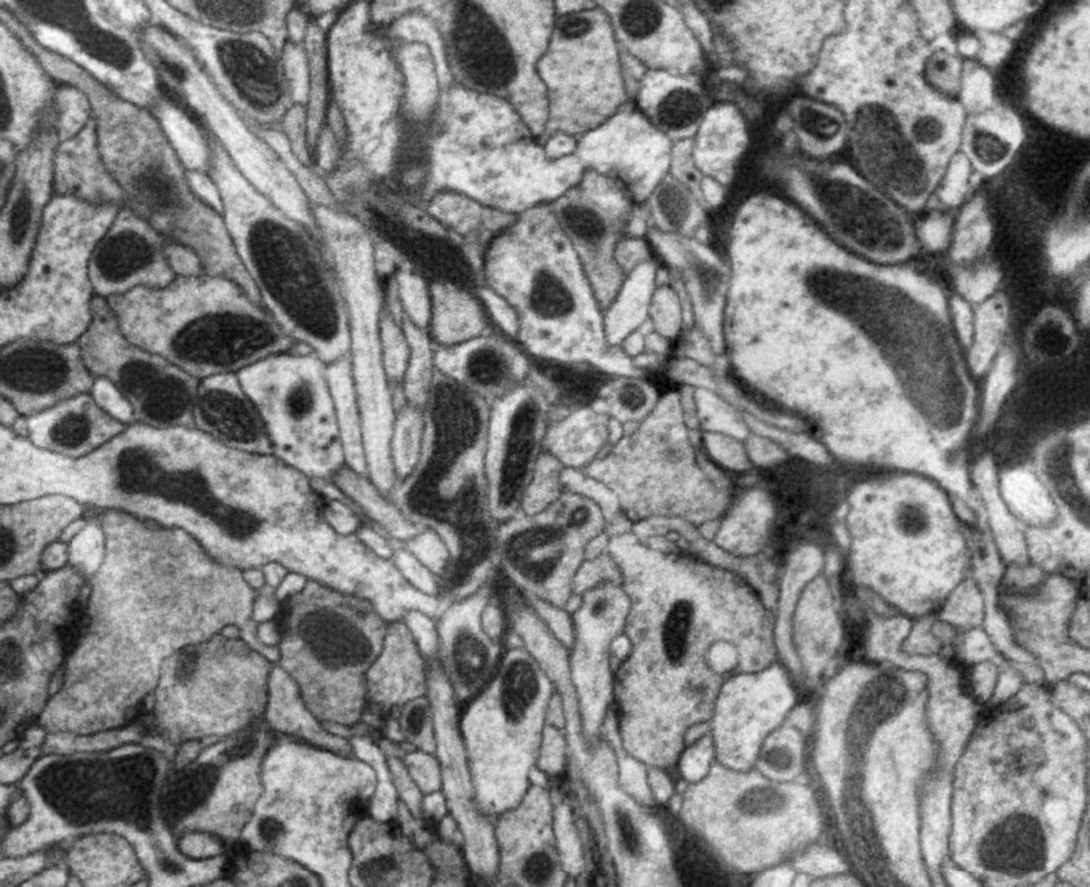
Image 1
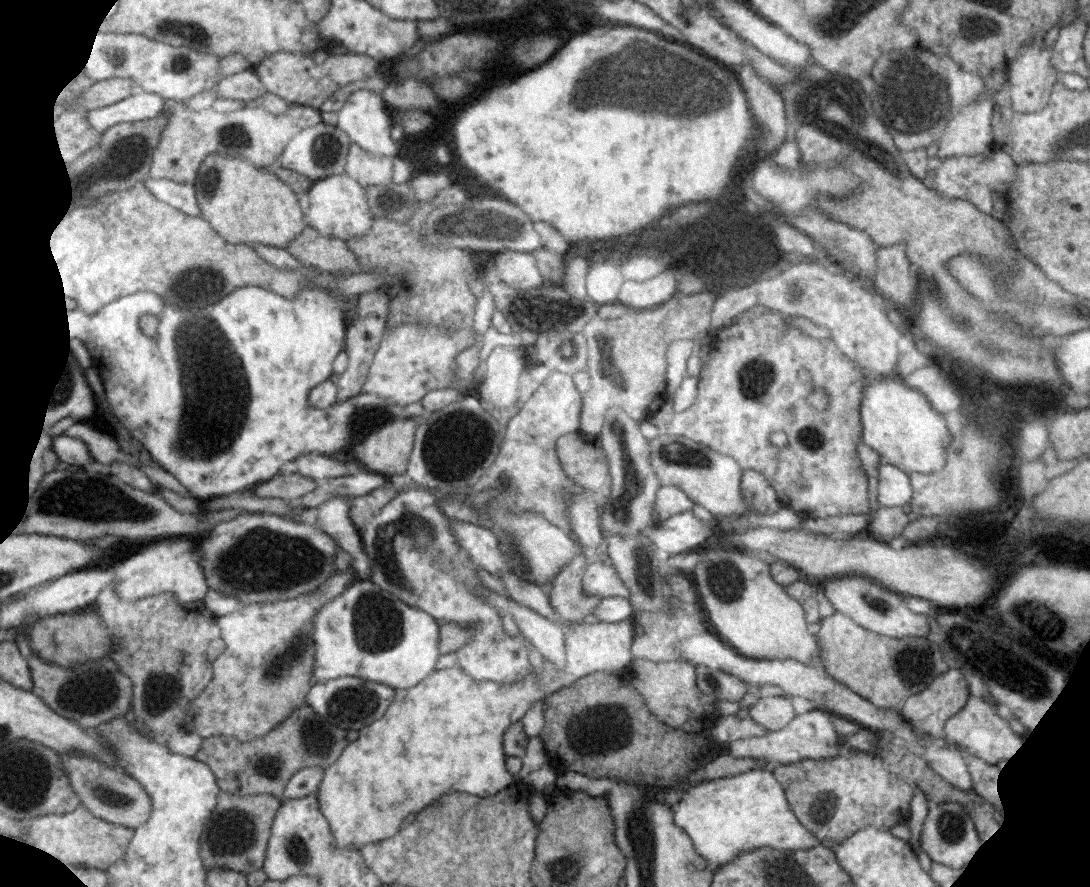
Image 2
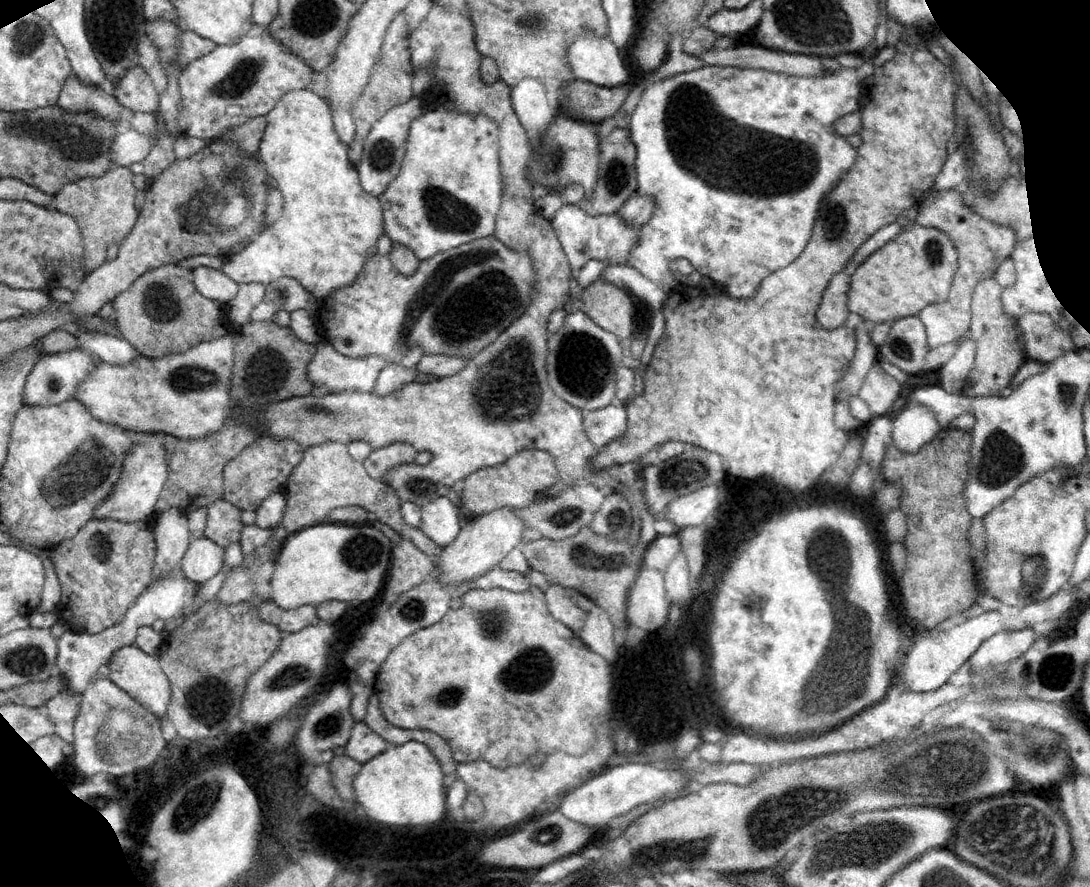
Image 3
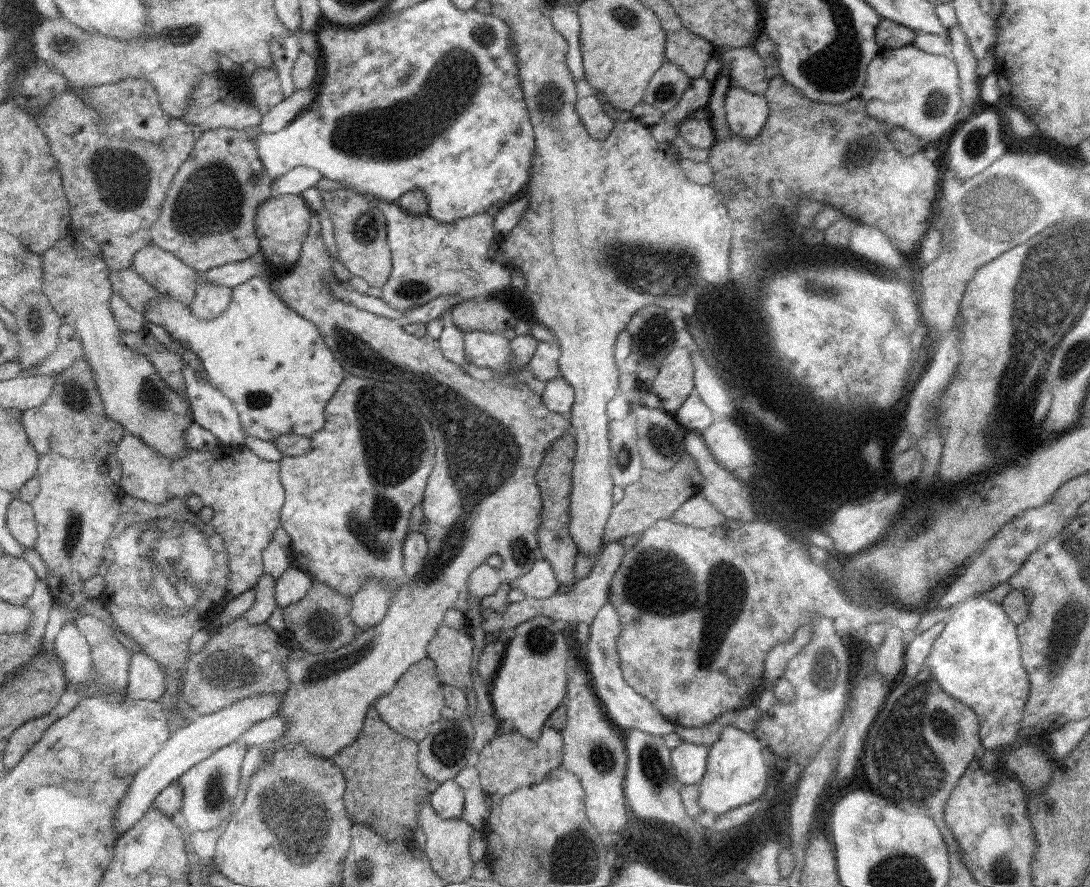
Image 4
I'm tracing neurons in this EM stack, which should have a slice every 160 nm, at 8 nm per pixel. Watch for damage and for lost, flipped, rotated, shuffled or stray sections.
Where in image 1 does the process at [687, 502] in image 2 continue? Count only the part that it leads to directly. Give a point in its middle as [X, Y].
[604, 568]

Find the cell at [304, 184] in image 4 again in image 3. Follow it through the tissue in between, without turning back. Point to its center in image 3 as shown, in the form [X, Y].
[598, 62]

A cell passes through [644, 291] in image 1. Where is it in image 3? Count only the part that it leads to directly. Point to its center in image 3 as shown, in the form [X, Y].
[603, 426]

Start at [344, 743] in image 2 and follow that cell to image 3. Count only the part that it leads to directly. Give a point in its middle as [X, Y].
[390, 85]

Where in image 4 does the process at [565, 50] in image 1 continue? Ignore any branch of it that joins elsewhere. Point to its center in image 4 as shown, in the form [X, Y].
[623, 44]

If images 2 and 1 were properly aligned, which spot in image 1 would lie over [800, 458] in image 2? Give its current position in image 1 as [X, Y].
[665, 669]

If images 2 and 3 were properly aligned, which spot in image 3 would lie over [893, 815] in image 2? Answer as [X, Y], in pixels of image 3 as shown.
[65, 612]

